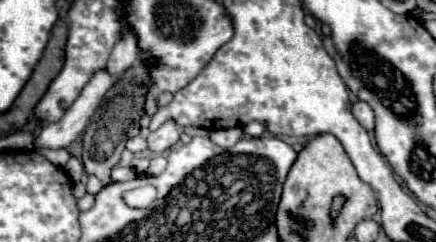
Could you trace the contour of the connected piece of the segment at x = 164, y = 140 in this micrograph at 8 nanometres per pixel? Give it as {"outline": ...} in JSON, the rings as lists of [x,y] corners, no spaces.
{"outline":[[[170,119],[166,123],[160,125],[160,129],[152,131],[148,135],[148,147],[156,153],[164,153],[166,149],[170,149],[172,145],[176,145],[180,139],[180,127]]]}

